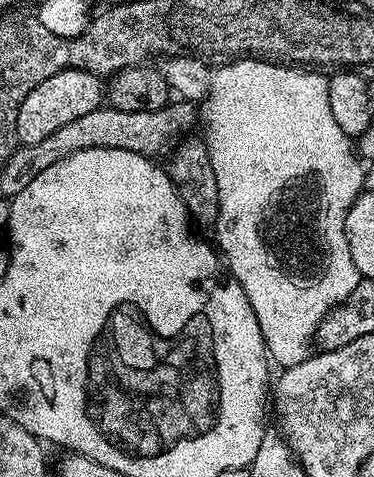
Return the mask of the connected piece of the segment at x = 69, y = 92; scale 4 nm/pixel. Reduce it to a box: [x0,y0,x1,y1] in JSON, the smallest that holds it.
[16,68,105,144]

